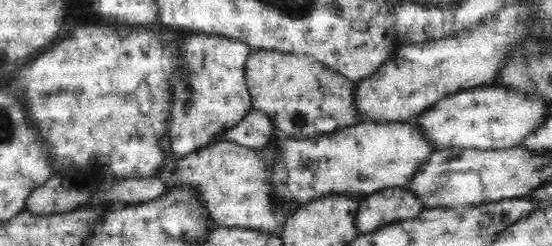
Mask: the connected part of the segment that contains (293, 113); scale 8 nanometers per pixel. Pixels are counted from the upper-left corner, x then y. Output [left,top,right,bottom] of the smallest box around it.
[246,50,365,139]

